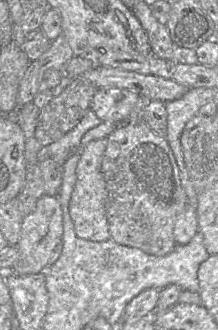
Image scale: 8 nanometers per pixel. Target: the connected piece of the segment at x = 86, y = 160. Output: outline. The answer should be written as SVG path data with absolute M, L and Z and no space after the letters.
M107 138L89 142L82 148L76 168L76 182L69 202L69 213L76 235L89 241L107 241L111 238L106 217L106 183L102 173L102 159L107 147Z

